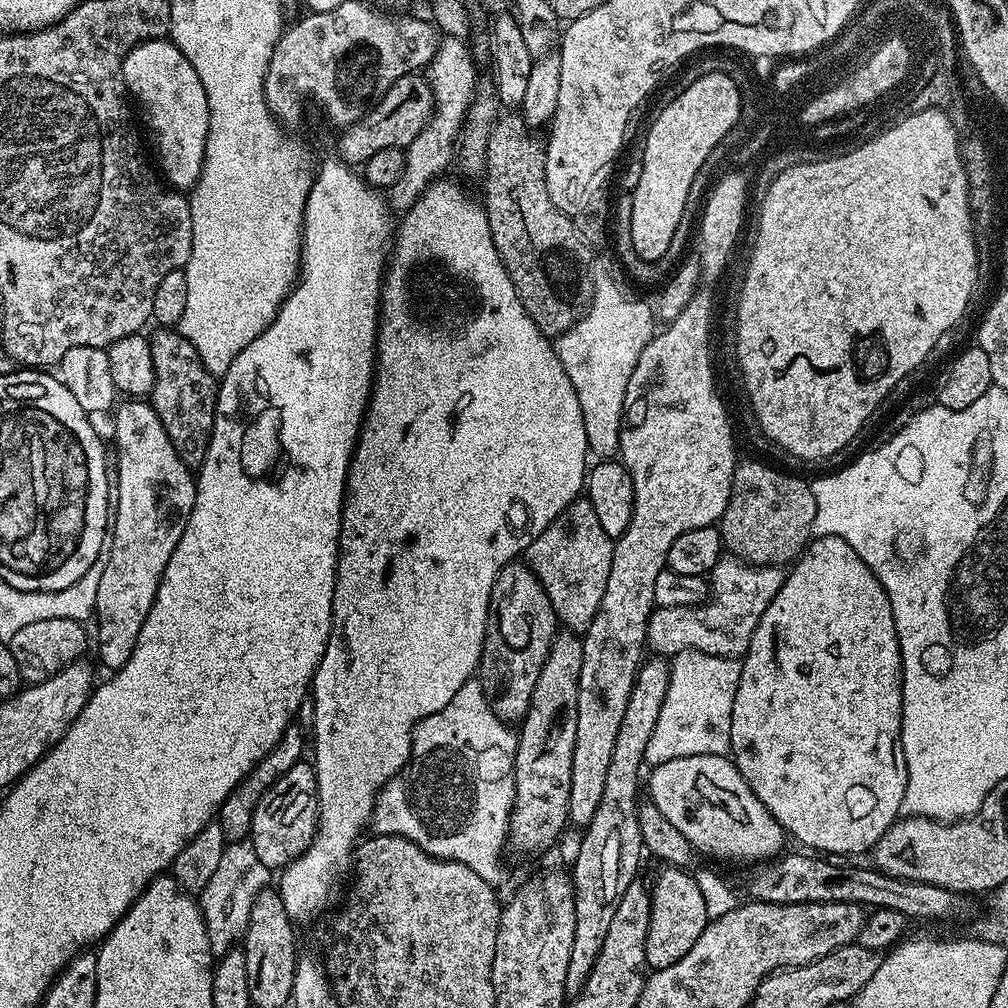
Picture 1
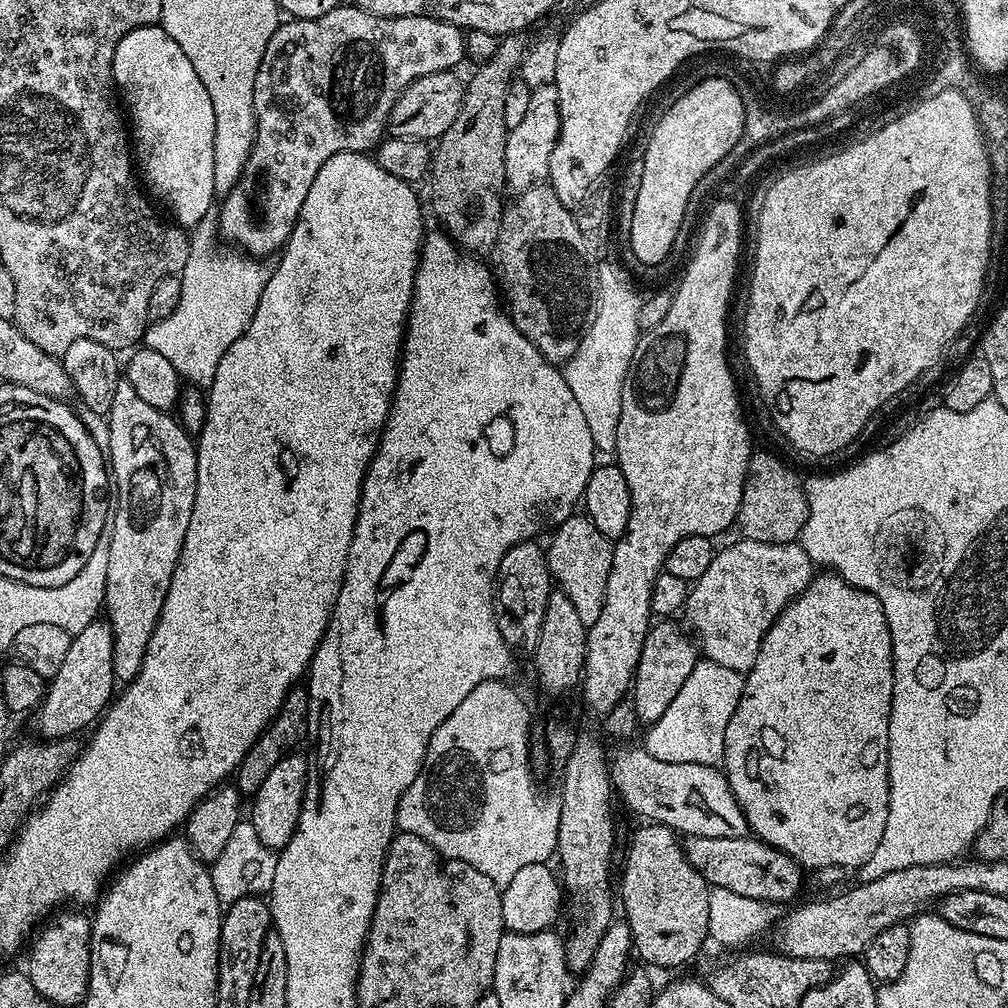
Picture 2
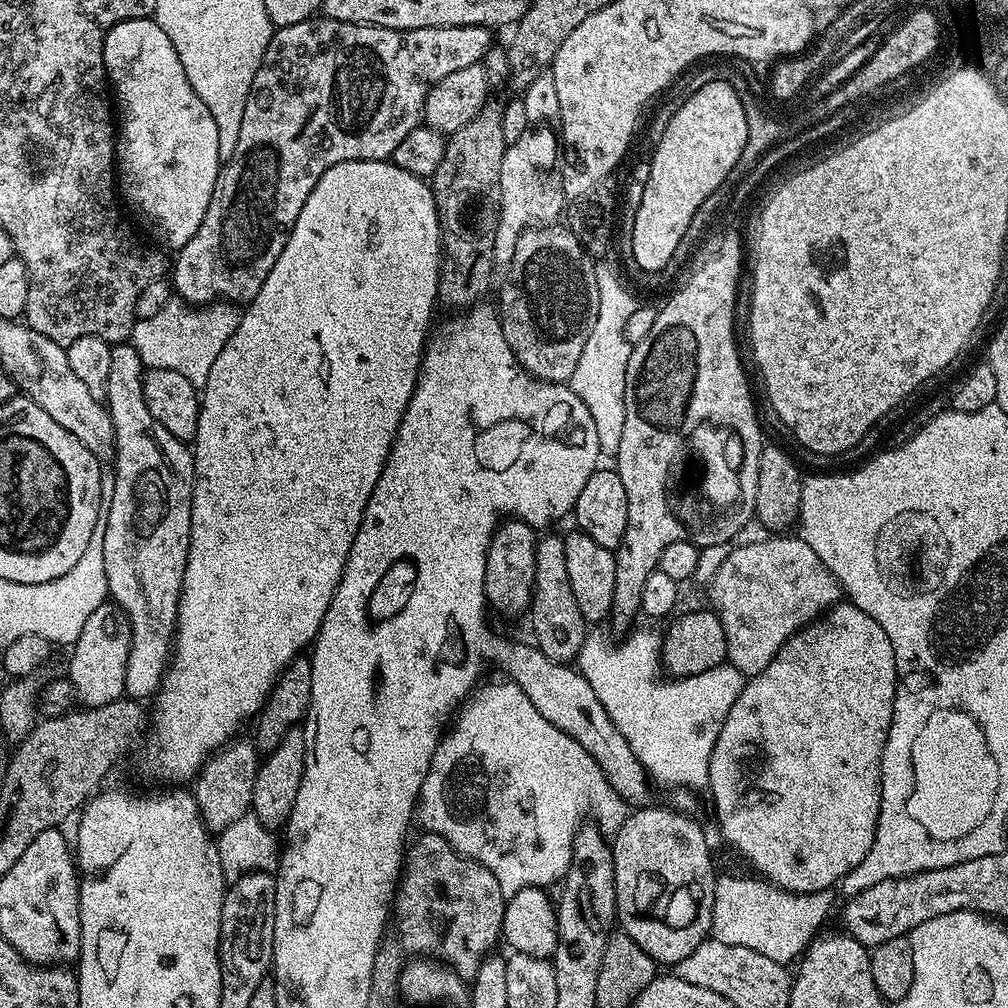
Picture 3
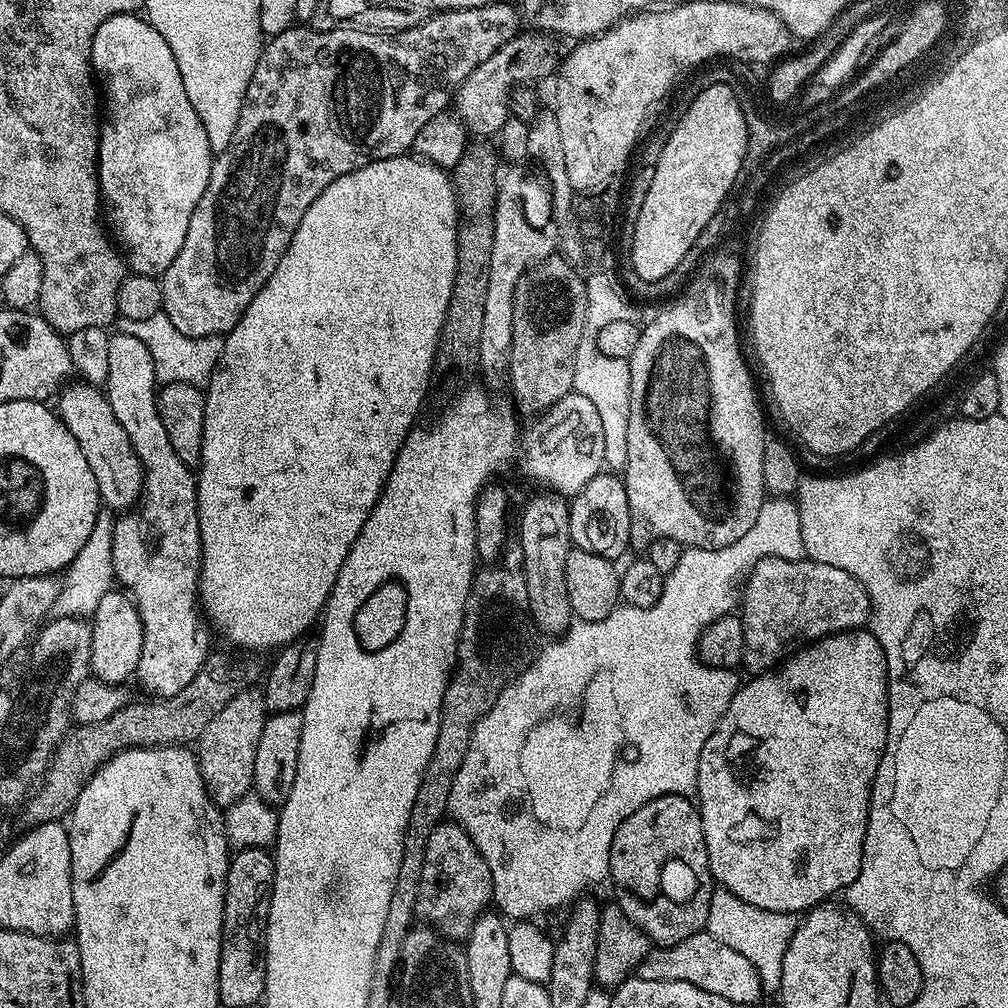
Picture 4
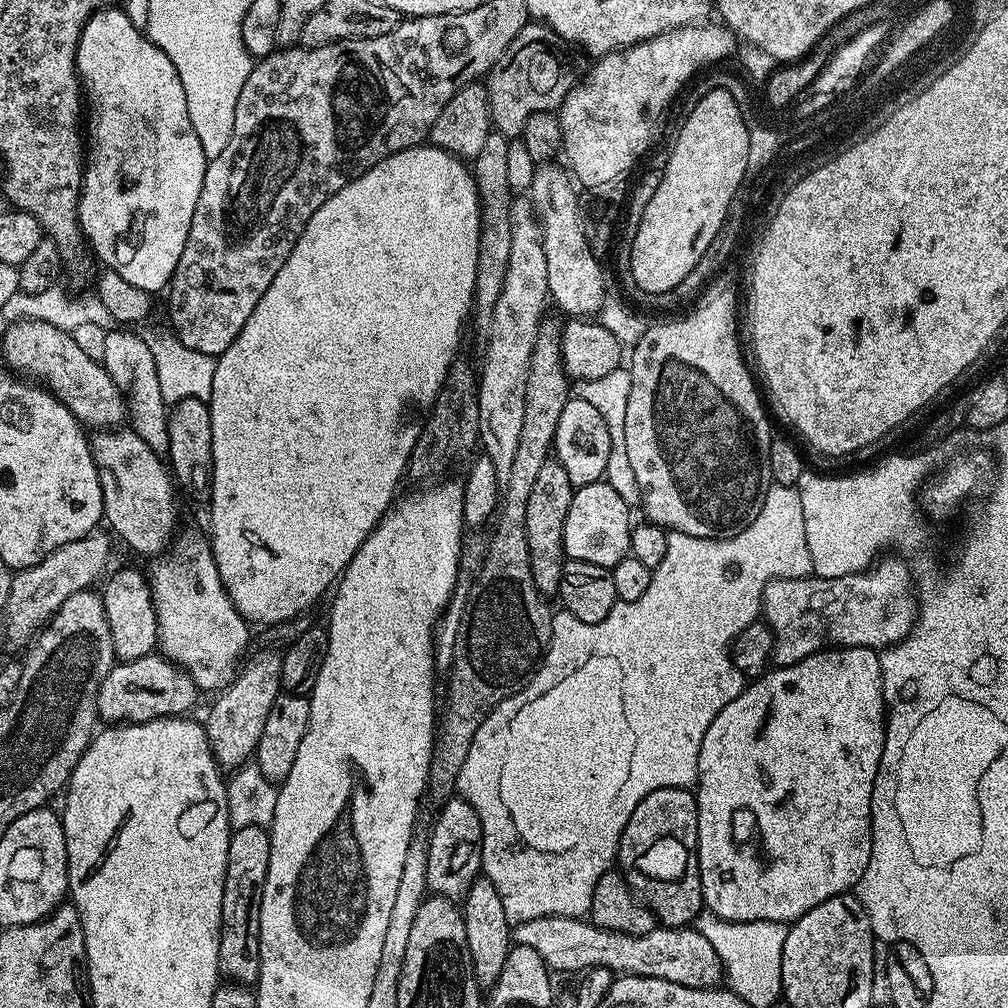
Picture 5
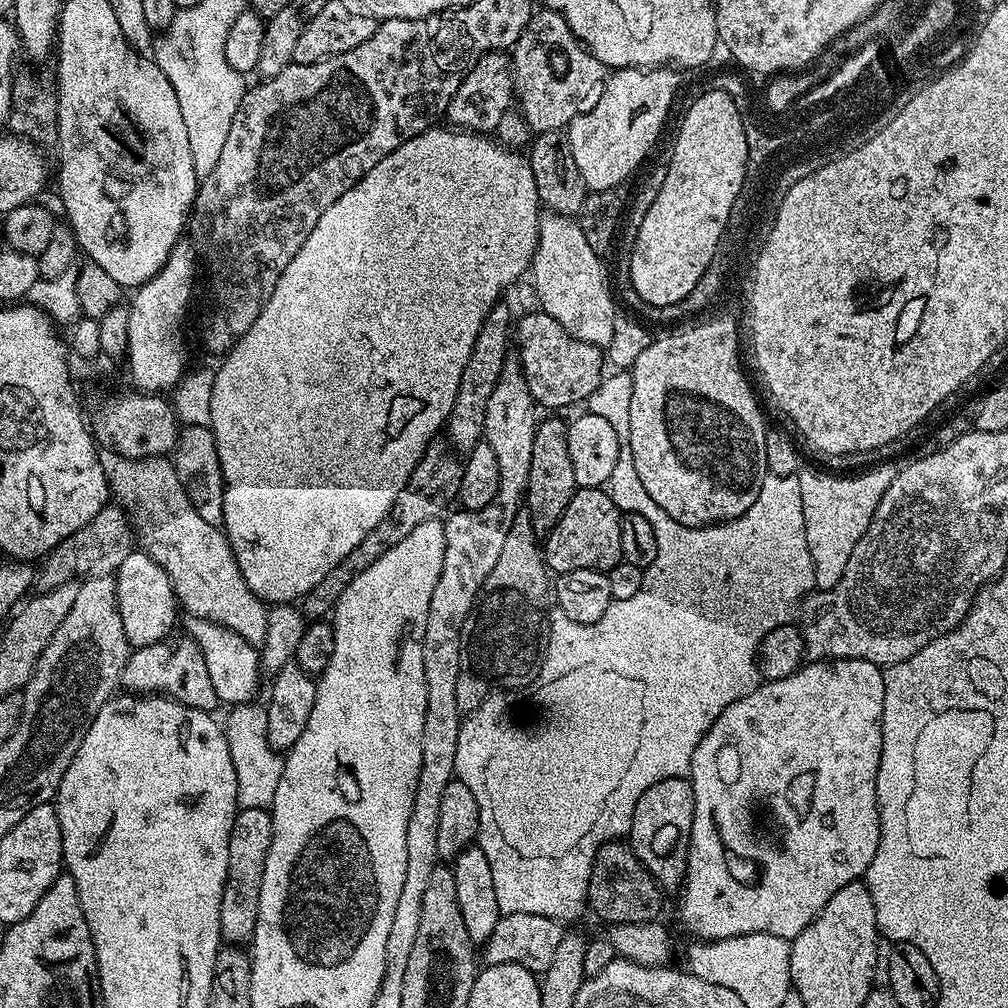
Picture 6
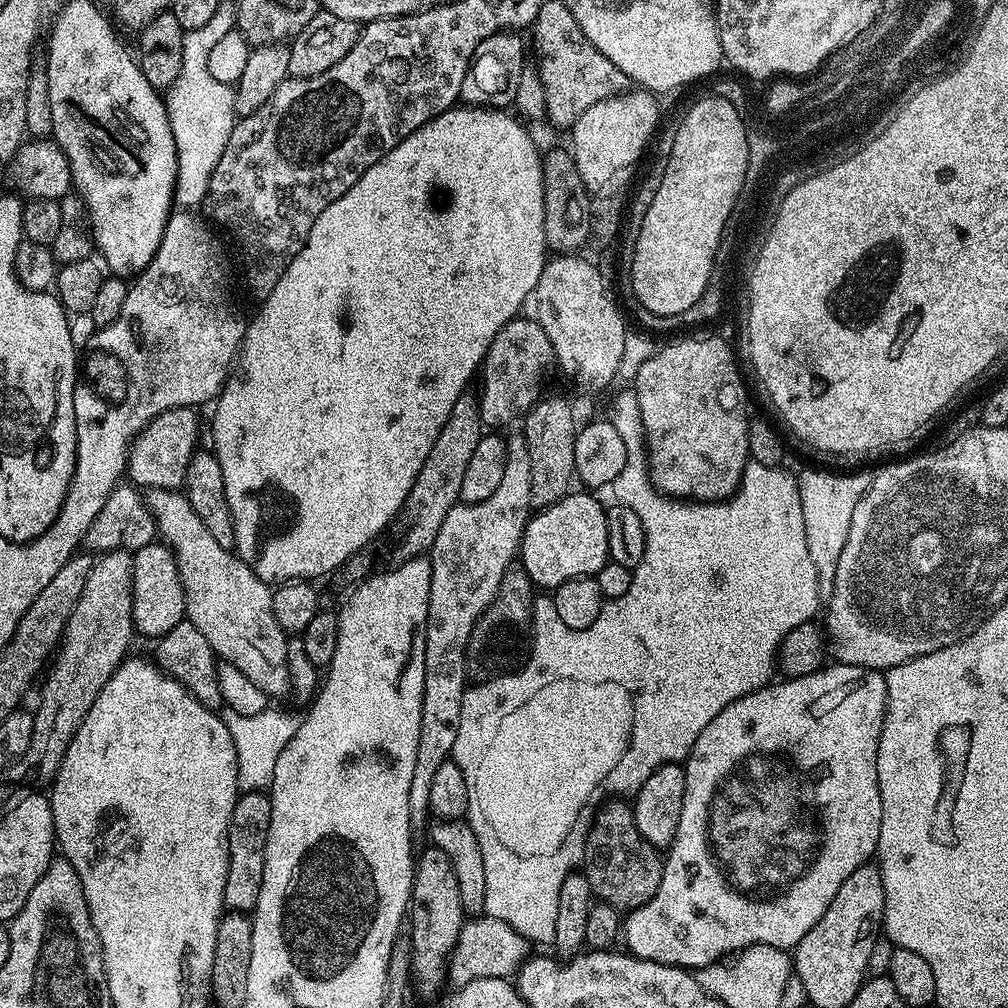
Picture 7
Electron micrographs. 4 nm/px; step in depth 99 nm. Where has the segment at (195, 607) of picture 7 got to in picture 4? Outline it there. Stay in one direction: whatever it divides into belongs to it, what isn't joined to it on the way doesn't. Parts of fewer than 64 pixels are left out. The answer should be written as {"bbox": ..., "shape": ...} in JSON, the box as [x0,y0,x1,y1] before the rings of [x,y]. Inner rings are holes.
{"bbox":[59,382,144,510],"shape":[[[72,382],[59,393],[59,400],[60,421],[68,427],[70,434],[74,434],[78,446],[82,446],[82,454],[86,454],[86,463],[94,473],[94,482],[98,482],[101,501],[113,510],[131,509],[139,501],[140,493],[144,490],[144,471],[138,454],[134,454],[134,446],[130,446],[130,438],[126,438],[126,430],[122,430],[118,418],[114,418],[114,410],[110,410],[107,395],[99,387],[83,382]]]}

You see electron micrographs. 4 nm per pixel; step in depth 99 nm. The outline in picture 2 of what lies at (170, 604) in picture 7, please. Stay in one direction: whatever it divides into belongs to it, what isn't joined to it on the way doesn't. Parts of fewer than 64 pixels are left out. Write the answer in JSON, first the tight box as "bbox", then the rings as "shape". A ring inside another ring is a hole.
{"bbox":[35,618,118,740],"shape":[[[97,618],[86,626],[86,630],[75,633],[72,645],[66,654],[66,662],[62,662],[62,670],[47,681],[44,701],[35,709],[36,724],[40,727],[39,735],[46,740],[62,740],[75,737],[75,732],[91,729],[104,715],[110,701],[113,699],[112,687],[117,687],[118,681],[114,674],[114,634],[107,619]]]}

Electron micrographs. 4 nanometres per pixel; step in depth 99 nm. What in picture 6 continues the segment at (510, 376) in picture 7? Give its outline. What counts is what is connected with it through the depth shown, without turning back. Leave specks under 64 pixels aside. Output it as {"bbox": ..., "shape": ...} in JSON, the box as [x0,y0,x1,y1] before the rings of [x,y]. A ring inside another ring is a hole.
{"bbox":[514,311,606,410],"shape":[[[535,311],[526,313],[521,320],[519,317],[514,324],[514,344],[520,347],[518,363],[528,379],[533,400],[541,409],[552,408],[548,410],[583,405],[606,375],[606,356],[601,345],[578,339],[550,314]]]}

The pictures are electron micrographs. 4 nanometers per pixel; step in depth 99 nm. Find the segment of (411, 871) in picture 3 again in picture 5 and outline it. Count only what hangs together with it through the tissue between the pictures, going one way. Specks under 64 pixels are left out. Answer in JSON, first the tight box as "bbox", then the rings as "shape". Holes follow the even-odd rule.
{"bbox":[426,794,482,901],"shape":[[[456,794],[452,799],[439,805],[432,833],[426,836],[428,857],[426,858],[426,882],[437,896],[459,901],[468,893],[468,887],[481,875],[480,843],[482,842],[482,822],[478,812],[464,797]]]}

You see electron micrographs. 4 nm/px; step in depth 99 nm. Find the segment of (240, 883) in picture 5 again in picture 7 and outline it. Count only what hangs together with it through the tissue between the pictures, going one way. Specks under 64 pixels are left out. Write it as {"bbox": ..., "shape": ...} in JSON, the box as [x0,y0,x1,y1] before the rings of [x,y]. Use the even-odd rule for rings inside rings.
{"bbox":[224,791,272,913],"shape":[[[267,791],[240,792],[236,805],[230,814],[228,827],[228,865],[226,866],[226,882],[224,883],[224,907],[233,912],[251,913],[258,902],[258,894],[262,894],[262,874],[266,870],[266,844],[270,830],[270,814],[272,798]]]}

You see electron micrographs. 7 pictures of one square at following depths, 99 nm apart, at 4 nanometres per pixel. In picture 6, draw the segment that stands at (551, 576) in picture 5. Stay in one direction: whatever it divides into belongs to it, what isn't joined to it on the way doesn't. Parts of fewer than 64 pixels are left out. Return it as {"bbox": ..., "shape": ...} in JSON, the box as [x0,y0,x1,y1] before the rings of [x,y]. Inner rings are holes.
{"bbox":[526,414,578,534],"shape":[[[552,414],[549,420],[541,419],[534,434],[534,454],[530,458],[526,507],[530,522],[538,534],[546,534],[562,518],[570,498],[574,498],[578,487],[574,478],[574,462],[570,458],[568,445],[568,424],[560,421],[559,415]]]}

